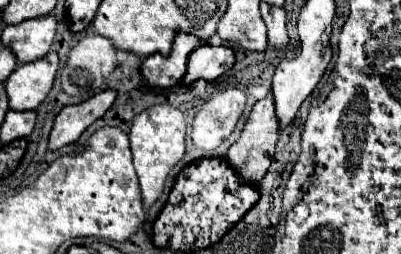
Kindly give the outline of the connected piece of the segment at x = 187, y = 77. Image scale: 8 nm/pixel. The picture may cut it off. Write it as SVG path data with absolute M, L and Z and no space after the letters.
M199 45L191 55L189 55L189 65L187 73L181 79L181 85L191 85L197 79L205 81L215 81L221 77L225 71L231 69L235 63L235 53L231 47L225 45Z

